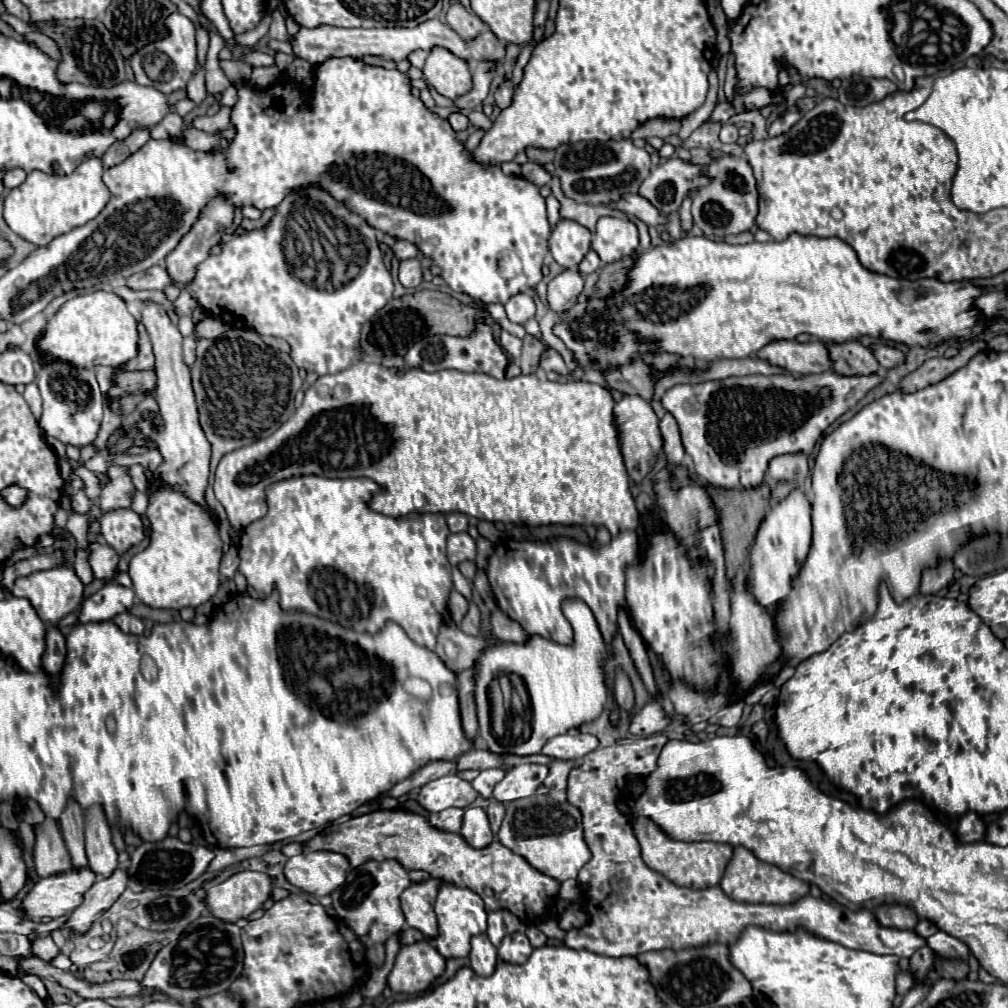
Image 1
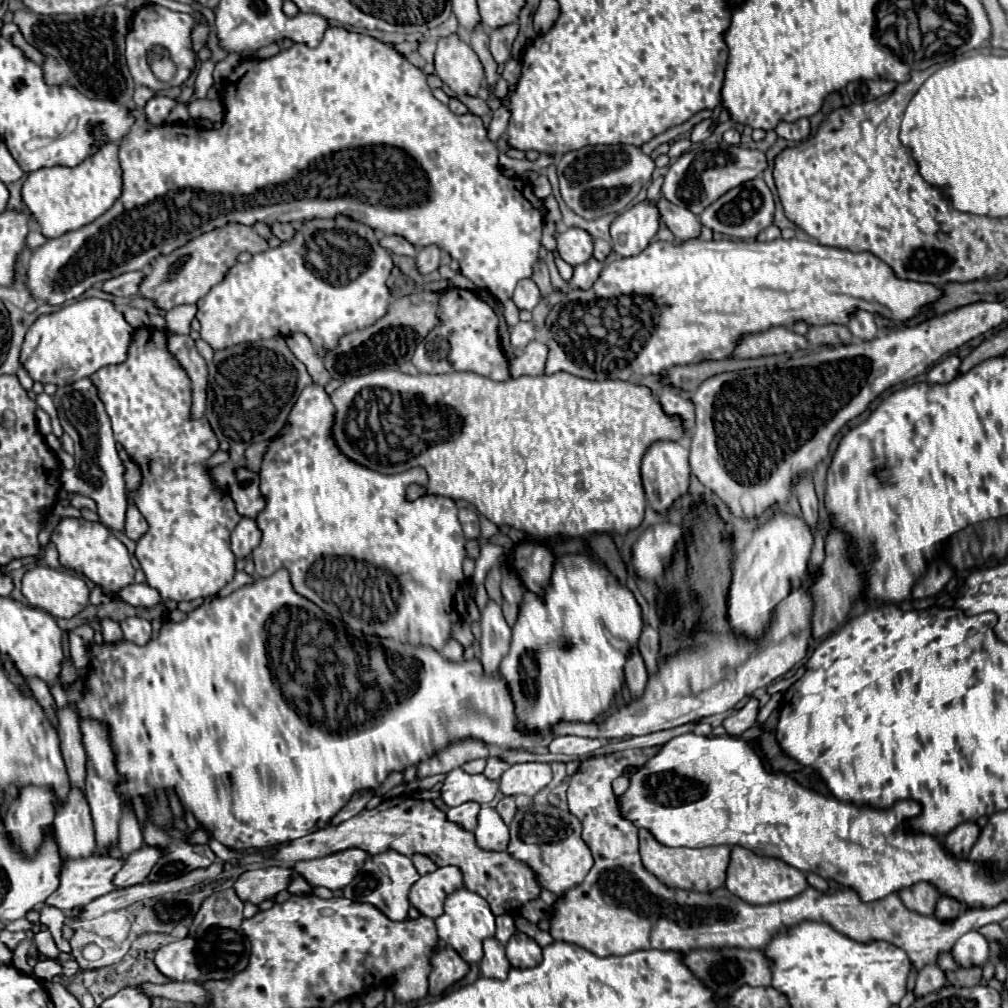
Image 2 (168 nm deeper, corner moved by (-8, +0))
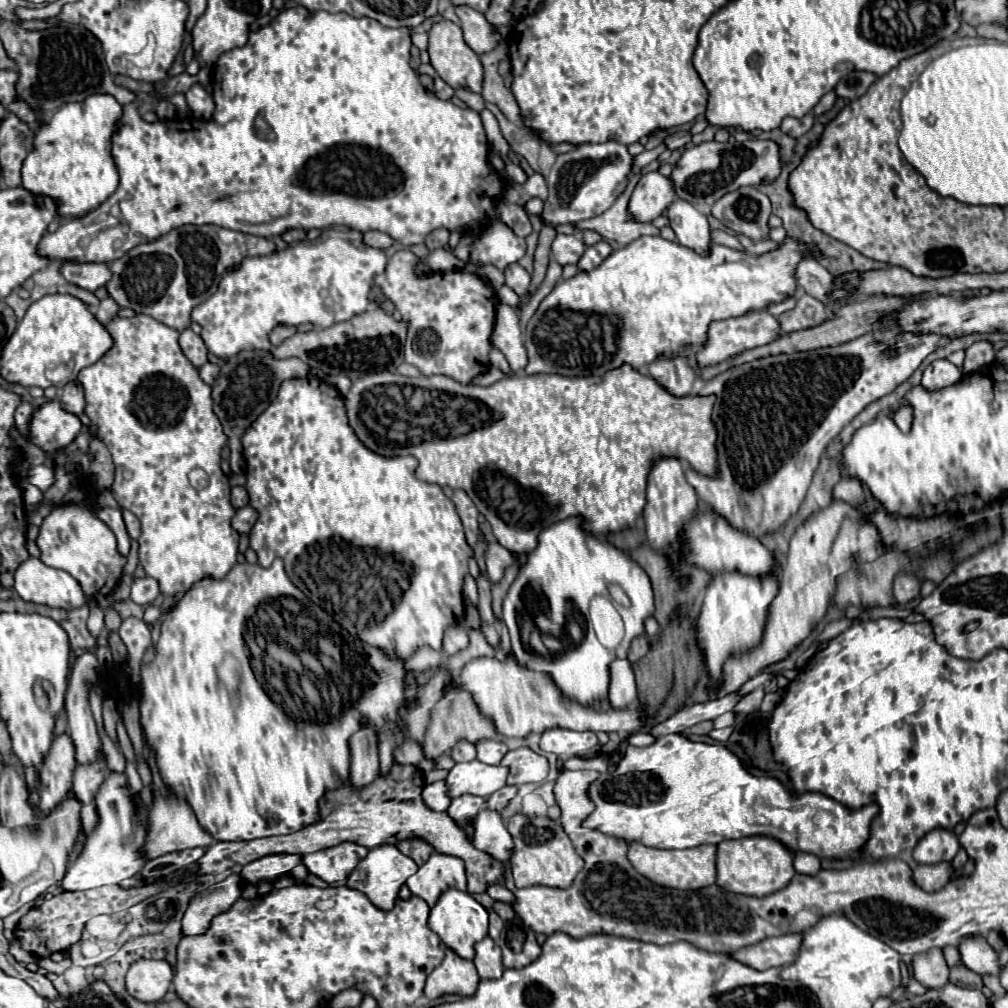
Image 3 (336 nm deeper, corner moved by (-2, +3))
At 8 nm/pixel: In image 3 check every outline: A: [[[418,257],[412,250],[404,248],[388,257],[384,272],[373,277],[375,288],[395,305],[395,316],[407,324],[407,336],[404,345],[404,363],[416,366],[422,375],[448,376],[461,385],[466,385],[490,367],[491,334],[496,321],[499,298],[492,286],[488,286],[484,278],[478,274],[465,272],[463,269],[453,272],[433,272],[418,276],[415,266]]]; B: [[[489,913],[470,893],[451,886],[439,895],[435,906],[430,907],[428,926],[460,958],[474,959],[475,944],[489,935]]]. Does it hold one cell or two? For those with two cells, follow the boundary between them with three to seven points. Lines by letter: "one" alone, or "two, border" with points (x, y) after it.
A: one
B: one

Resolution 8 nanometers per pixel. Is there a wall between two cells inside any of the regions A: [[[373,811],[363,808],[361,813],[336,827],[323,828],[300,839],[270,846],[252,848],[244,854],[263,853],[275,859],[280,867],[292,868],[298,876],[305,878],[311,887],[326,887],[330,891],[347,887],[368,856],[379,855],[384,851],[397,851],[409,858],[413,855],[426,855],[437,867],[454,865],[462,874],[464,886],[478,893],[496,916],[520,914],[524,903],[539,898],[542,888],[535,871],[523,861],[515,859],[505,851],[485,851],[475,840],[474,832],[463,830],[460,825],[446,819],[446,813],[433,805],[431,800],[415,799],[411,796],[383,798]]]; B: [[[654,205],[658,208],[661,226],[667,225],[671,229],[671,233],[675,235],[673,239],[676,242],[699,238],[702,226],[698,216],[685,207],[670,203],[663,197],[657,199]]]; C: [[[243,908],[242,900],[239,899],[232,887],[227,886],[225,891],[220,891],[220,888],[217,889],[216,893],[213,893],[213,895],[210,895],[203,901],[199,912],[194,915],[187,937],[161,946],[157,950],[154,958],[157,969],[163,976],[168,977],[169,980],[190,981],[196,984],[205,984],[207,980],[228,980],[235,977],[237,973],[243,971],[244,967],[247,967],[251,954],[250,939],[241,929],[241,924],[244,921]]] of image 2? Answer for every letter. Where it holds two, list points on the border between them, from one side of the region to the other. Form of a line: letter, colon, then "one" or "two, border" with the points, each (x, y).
A: two, border (368, 855), (360, 848), (349, 847), (317, 858), (301, 859), (292, 868)
B: one
C: one

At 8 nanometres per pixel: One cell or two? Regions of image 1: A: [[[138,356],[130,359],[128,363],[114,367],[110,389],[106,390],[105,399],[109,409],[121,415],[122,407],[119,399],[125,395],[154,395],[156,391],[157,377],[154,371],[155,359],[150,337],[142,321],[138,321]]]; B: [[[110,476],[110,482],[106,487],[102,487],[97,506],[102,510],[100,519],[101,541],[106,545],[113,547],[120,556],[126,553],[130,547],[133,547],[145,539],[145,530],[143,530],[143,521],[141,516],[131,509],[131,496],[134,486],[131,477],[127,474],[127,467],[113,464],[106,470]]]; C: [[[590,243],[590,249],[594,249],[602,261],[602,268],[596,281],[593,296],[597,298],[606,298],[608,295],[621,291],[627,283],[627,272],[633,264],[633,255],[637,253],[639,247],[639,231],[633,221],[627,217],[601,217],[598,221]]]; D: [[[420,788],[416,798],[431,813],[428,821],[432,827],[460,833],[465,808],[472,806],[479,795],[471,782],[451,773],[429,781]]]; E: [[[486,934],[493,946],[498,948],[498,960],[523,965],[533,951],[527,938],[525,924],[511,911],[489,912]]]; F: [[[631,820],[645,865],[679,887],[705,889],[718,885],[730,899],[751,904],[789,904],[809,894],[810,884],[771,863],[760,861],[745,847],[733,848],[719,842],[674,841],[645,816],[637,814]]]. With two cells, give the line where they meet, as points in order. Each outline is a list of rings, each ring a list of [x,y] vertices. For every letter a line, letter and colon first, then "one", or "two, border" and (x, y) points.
A: two, border (126, 364), (125, 366), (128, 369), (150, 368), (153, 370)
B: two, border (130, 508), (118, 507), (106, 510), (103, 513)
C: two, border (632, 257), (624, 257), (603, 265)
D: two, border (464, 809), (458, 806), (449, 806), (431, 813)
E: two, border (525, 934), (522, 932), (511, 932), (500, 941), (498, 947)
F: two, border (734, 848), (726, 866), (718, 884)

